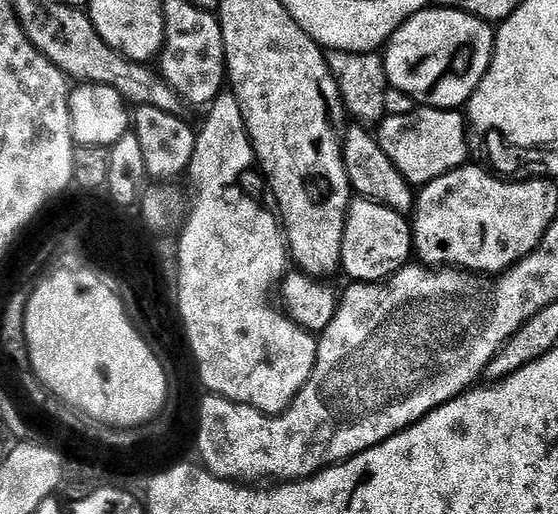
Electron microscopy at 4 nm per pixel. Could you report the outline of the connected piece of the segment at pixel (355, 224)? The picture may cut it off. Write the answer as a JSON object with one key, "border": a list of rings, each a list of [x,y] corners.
{"border":[[[365,197],[350,200],[341,248],[341,269],[347,276],[353,277],[349,279],[357,283],[384,281],[410,264],[414,253],[413,231],[402,214]]]}

